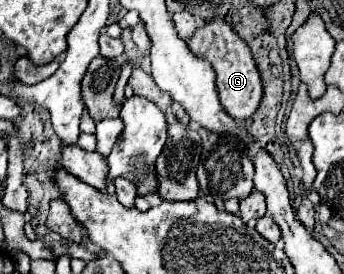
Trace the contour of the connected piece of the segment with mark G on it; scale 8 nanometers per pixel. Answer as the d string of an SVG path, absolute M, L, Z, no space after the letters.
M211 21L207 23L203 29L195 31L195 35L189 41L189 49L209 61L215 69L215 85L217 85L217 93L219 93L219 101L223 105L223 109L235 119L235 121L245 121L247 117L251 117L261 101L263 95L263 87L261 87L261 79L259 79L259 71L255 67L255 61L251 57L251 51L247 47L247 43L243 39L239 39L231 25L227 25L225 21Z

